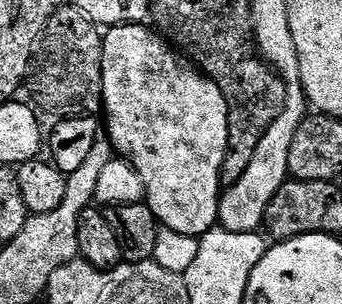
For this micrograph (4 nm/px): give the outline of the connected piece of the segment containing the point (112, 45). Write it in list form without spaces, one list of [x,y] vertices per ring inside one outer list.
[[[123,23],[119,27],[108,28],[104,32],[103,42],[103,65],[101,66],[101,102],[103,104],[103,127],[107,132],[107,138],[113,145],[114,152],[120,158],[127,159],[133,168],[143,177],[145,186],[144,202],[148,203],[150,209],[155,213],[158,224],[161,227],[169,227],[175,233],[187,233],[188,235],[203,236],[218,226],[217,210],[221,204],[221,166],[223,157],[227,153],[227,137],[229,136],[229,110],[227,101],[215,85],[215,81],[206,79],[196,67],[190,65],[156,30],[140,23]]]

